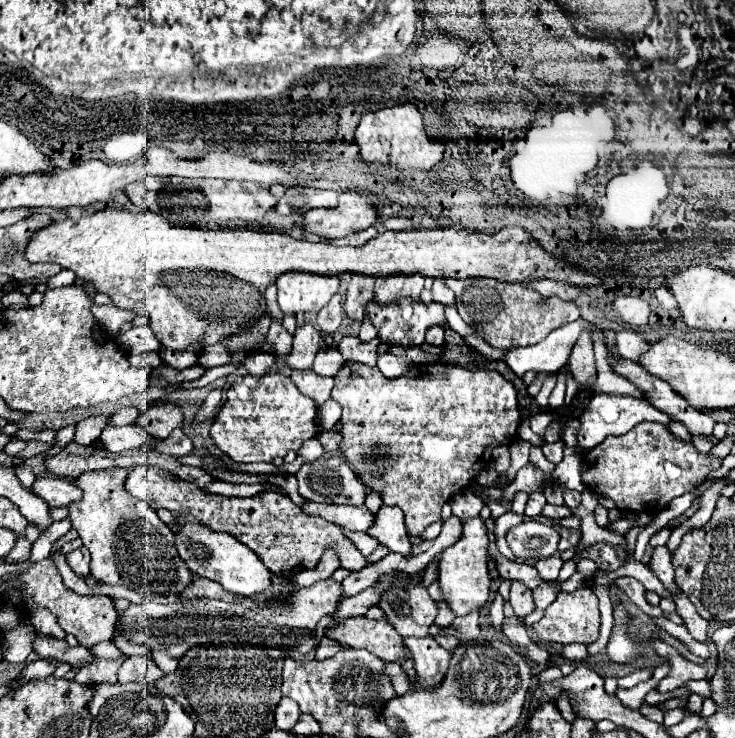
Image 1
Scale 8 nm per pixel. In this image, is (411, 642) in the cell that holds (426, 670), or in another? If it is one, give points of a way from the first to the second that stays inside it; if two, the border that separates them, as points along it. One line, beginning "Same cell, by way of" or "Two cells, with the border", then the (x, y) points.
Same cell, by way of (420, 657)

